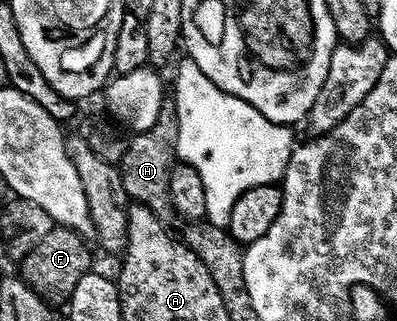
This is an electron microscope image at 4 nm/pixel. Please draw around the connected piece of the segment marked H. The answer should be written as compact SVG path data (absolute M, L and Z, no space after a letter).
M164 102L158 113L158 121L150 129L137 131L129 138L126 153L118 164L122 185L129 200L141 207L148 207L159 219L165 221L173 218L174 212L170 201L170 173L176 166L176 146L178 145L178 121L176 109L171 102Z

